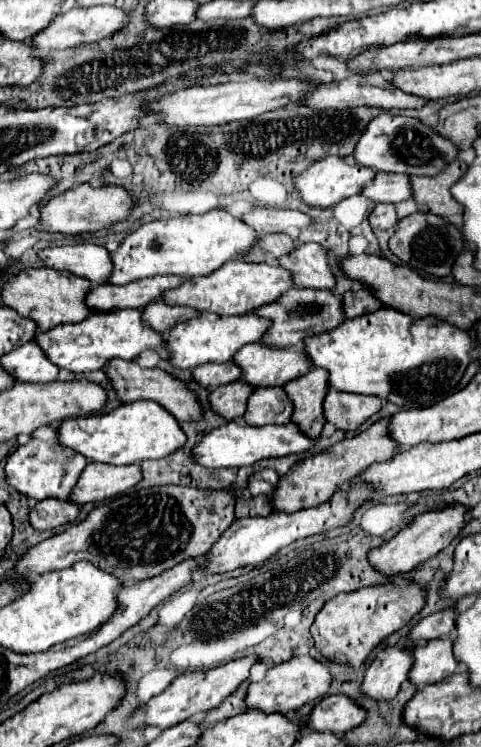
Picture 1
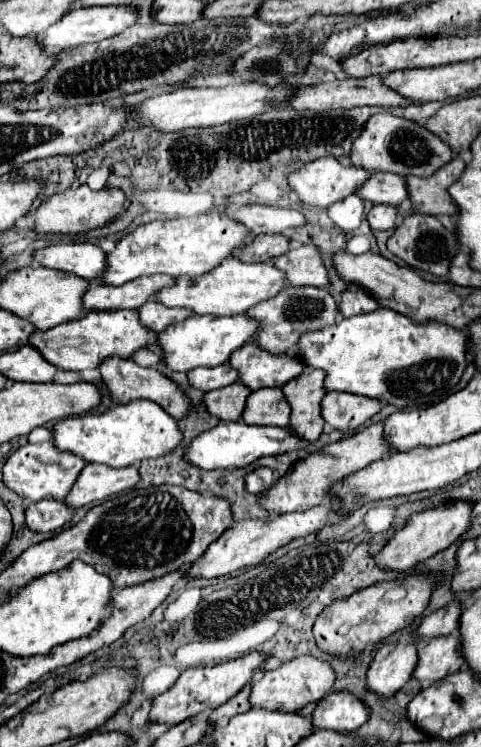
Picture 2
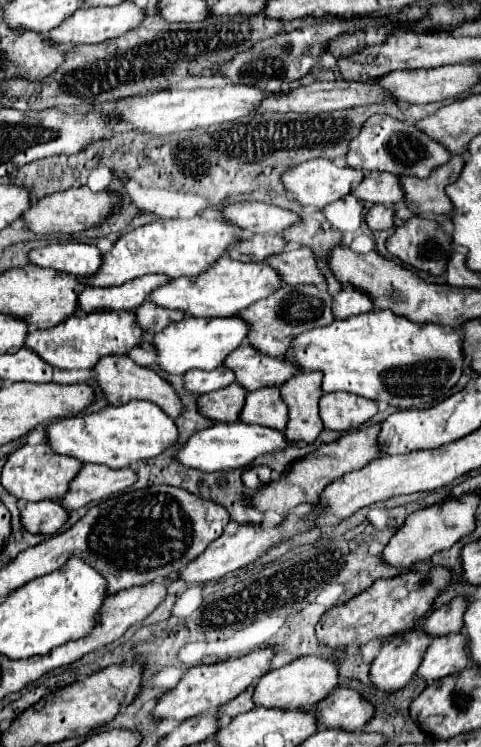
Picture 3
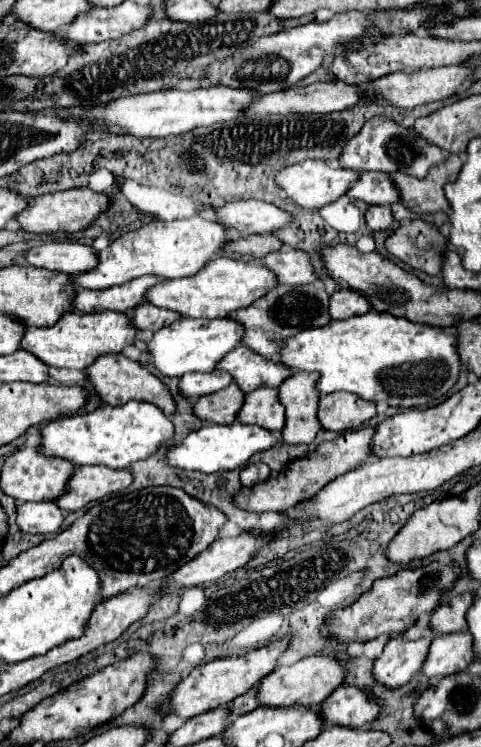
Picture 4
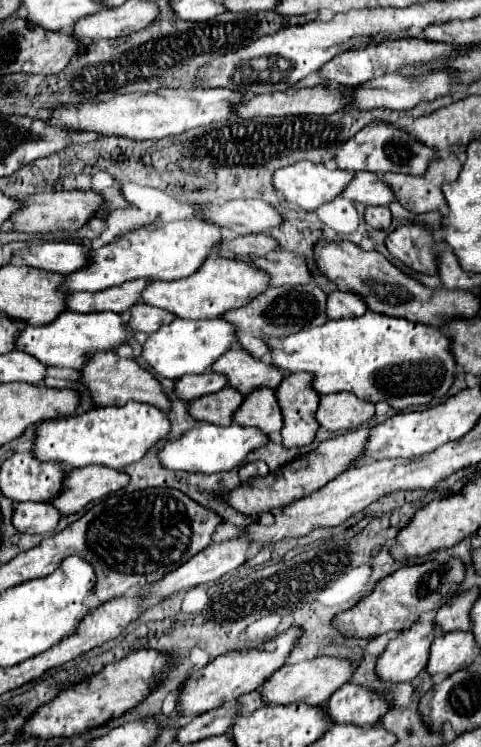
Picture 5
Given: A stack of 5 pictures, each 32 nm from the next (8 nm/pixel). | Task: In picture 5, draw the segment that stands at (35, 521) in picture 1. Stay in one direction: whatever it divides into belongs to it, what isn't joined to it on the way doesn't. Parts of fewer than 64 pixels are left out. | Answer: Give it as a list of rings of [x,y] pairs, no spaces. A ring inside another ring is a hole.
[[[18,502],[12,506],[12,524],[18,532],[46,534],[56,528],[60,512],[48,502]]]

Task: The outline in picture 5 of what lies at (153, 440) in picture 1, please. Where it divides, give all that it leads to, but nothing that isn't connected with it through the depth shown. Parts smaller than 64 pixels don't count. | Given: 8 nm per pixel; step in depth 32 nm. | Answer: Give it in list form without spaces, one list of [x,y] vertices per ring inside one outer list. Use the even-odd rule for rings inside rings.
[[[128,402],[126,406],[104,406],[104,408],[92,408],[84,414],[78,416],[66,416],[66,418],[56,418],[56,420],[46,420],[40,422],[34,430],[34,448],[32,456],[40,462],[60,462],[70,468],[82,468],[88,464],[102,464],[108,468],[122,470],[124,466],[140,460],[148,448],[156,446],[160,440],[164,440],[170,432],[170,422],[168,418],[156,410],[154,406],[140,404],[140,402]]]

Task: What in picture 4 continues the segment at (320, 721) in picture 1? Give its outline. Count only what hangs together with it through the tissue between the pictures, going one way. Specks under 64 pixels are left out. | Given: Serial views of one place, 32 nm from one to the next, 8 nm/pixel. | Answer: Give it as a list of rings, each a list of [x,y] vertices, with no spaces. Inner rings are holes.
[[[344,684],[336,688],[326,702],[320,704],[320,714],[328,720],[328,726],[366,728],[382,712],[380,704],[370,698],[362,688]]]

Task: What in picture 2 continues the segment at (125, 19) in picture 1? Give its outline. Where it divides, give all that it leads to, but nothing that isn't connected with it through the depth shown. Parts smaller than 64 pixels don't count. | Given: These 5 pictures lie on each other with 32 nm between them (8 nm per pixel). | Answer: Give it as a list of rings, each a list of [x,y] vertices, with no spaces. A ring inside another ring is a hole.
[[[128,4],[76,8],[76,10],[68,12],[68,16],[64,16],[64,20],[60,20],[60,24],[54,24],[52,28],[48,28],[46,36],[42,36],[38,40],[40,40],[40,44],[44,44],[44,48],[48,48],[48,52],[56,52],[56,50],[64,50],[64,48],[80,46],[80,44],[90,44],[90,42],[102,42],[106,38],[118,36],[126,28],[136,24],[136,20],[138,20],[138,8],[128,6]]]

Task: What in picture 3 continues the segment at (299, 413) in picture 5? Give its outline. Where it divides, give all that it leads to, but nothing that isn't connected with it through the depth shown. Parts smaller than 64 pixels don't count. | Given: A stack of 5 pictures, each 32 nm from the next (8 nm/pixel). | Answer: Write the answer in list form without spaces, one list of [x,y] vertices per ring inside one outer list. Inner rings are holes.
[[[298,372],[280,386],[282,400],[288,404],[288,424],[284,436],[292,442],[312,444],[320,430],[318,400],[320,392],[320,372]]]

